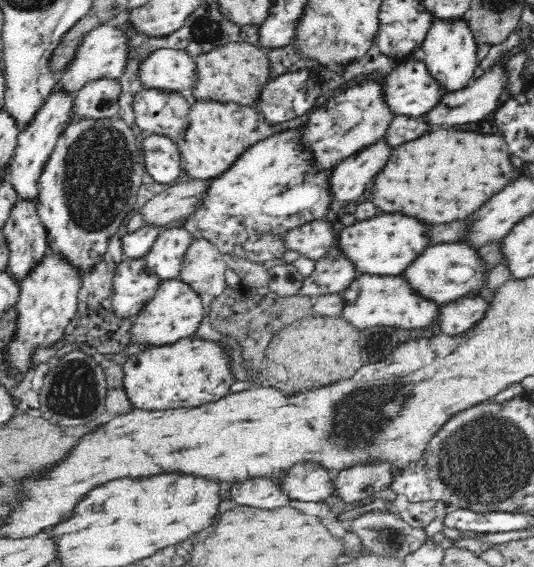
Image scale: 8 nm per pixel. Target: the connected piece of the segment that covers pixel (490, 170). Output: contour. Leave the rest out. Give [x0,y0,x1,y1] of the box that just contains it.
[369,127,513,223]

